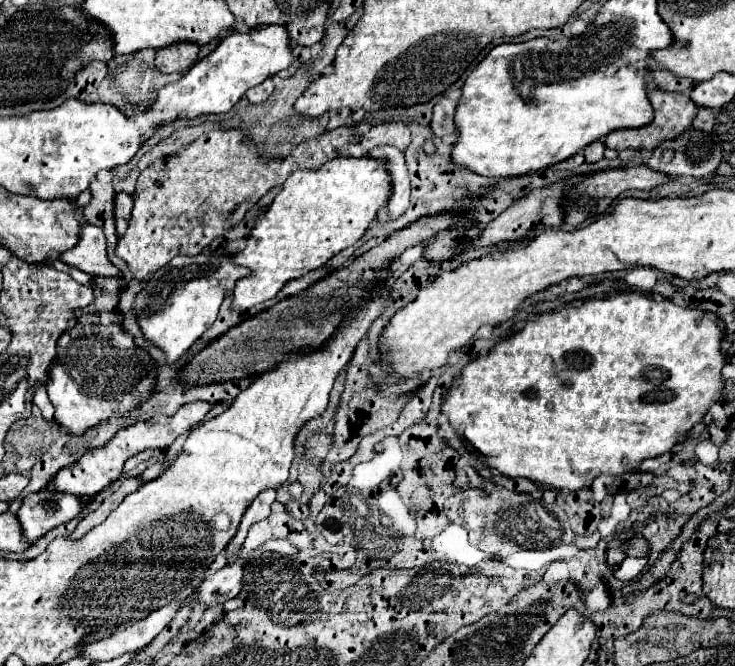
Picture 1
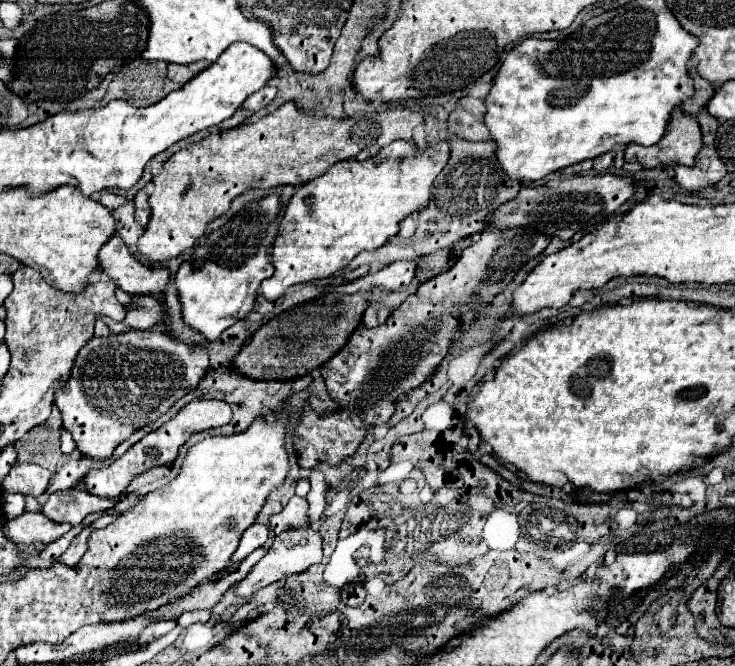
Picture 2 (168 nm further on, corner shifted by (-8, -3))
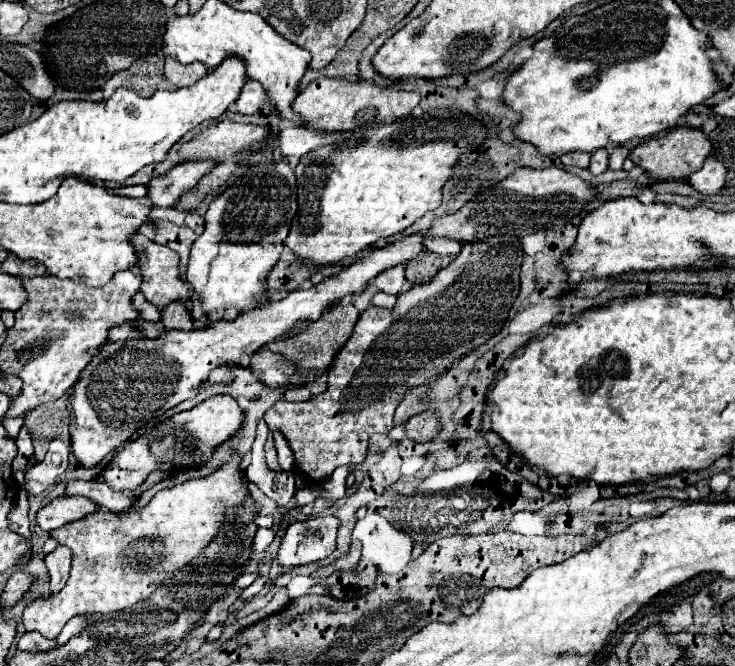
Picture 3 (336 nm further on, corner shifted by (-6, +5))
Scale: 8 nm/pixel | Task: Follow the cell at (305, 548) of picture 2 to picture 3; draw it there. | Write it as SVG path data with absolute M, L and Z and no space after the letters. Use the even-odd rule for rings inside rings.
M333 514L293 522L279 546L279 564L283 568L293 568L327 558L335 550L339 526L341 520Z

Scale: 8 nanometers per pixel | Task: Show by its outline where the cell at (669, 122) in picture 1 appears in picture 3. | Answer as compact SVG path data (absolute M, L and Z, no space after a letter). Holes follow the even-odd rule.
M677 126L661 136L655 136L655 138L641 142L639 146L635 146L631 150L629 158L639 168L643 168L651 178L665 182L665 180L687 180L689 174L697 172L703 166L703 162L707 160L709 154L711 154L711 142L701 130Z

